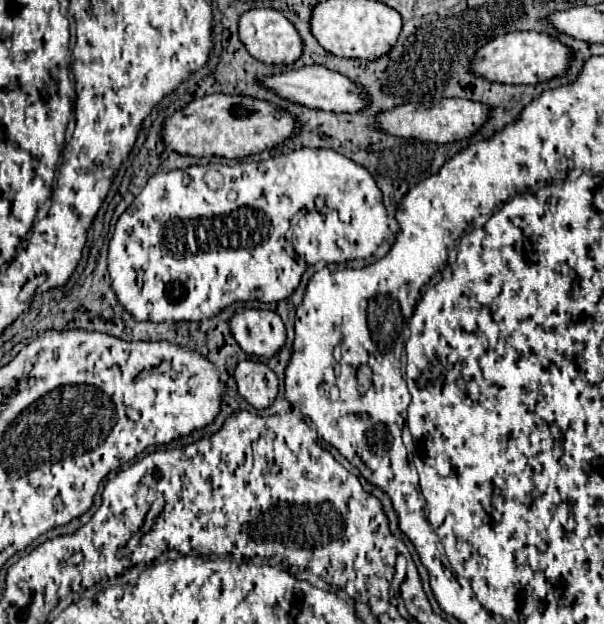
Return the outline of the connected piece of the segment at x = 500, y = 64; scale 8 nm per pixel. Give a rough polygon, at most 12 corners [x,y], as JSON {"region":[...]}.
{"region":[[545,32],[483,46],[475,74],[503,84],[563,76],[573,50]]}

